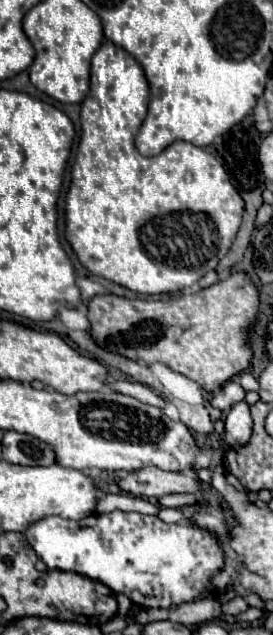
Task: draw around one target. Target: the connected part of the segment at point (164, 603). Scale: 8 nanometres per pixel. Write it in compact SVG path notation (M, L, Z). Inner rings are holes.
M111 512L91 514L83 520L65 520L59 516L33 522L25 536L37 556L51 570L79 572L107 584L113 592L125 594L133 604L143 608L169 608L181 602L193 602L193 598L205 590L209 578L223 566L223 552L215 536L197 526L165 524L157 516L145 516L137 512Z

